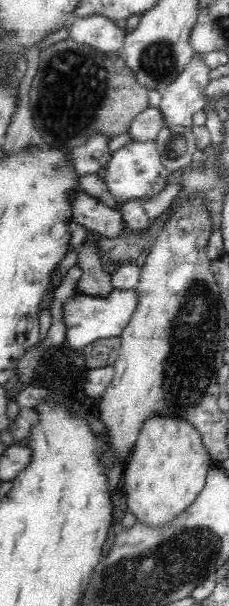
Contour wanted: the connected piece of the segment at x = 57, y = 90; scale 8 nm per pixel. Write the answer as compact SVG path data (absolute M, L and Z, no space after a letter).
M68 38L44 48L39 54L38 66L29 90L29 104L33 126L43 146L48 148L71 152L97 133L111 140L127 132L133 119L150 106L149 89L139 84L135 73L125 65L122 50L119 55L101 54L85 43Z

